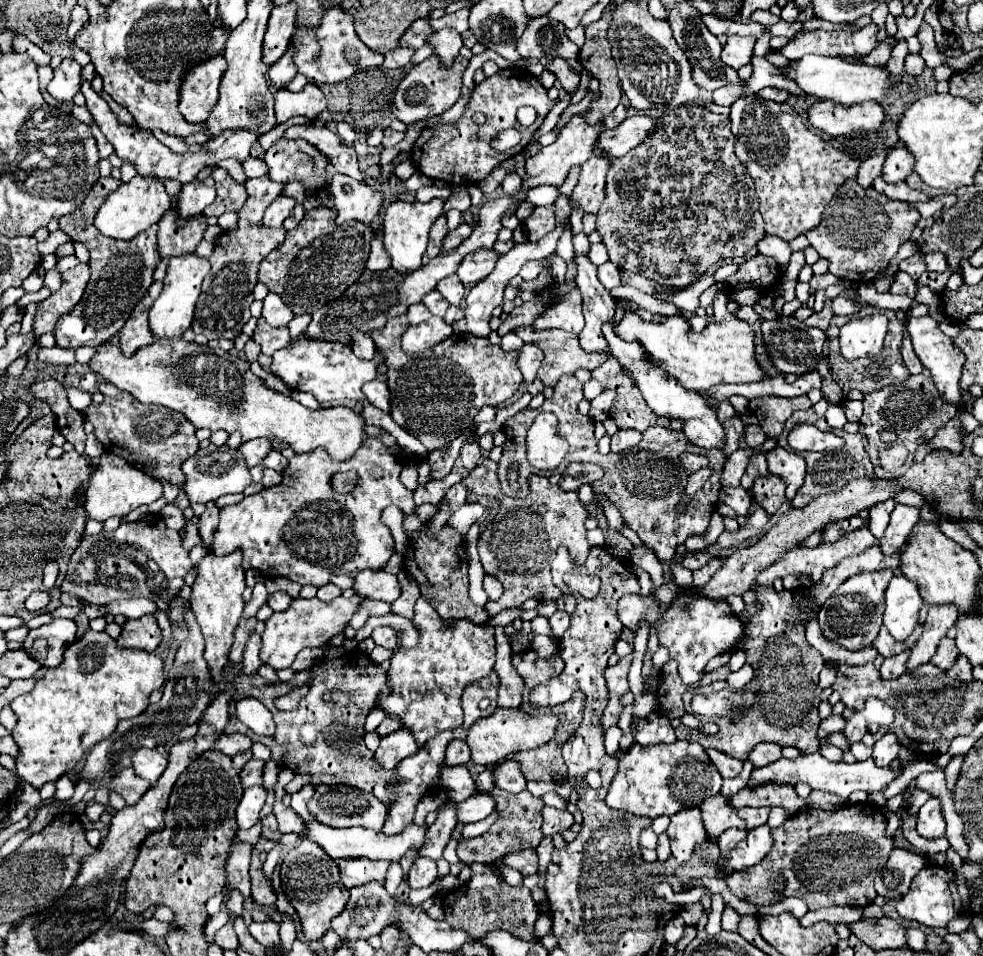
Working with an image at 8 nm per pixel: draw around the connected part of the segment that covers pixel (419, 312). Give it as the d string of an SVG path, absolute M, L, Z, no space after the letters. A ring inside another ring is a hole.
M420 302L420 304L412 304L412 308L408 308L408 320L410 320L412 326L428 320L430 316L432 316L432 314L428 312L428 308L426 308L422 302Z

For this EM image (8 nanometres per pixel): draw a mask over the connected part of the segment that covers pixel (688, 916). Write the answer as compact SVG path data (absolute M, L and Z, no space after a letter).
M688 904L688 906L684 906L682 912L680 912L680 916L684 918L684 922L686 922L688 926L696 926L698 920L702 918L702 914L704 914L702 904Z

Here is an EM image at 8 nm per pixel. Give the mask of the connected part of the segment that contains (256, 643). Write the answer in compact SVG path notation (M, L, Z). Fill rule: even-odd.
M252 632L246 646L244 646L244 662L242 662L242 668L246 674L256 674L256 670L262 666L262 660L258 656L260 652L260 634L258 632Z

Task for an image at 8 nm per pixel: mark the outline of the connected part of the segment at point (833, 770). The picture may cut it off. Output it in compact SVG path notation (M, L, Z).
M900 748L898 752L898 770L892 772L890 766L886 768L878 768L874 766L874 760L868 758L864 762L854 762L854 764L846 764L846 762L830 762L826 760L824 756L820 756L818 752L814 754L802 754L800 758L796 760L786 760L786 758L780 758L764 768L756 768L752 772L752 778L748 782L748 786L758 786L758 784L764 784L764 782L778 782L778 784L792 784L796 786L796 782L806 782L812 790L824 790L824 792L832 792L832 794L838 794L842 798L848 798L852 792L856 790L864 790L864 792L878 792L882 788L886 788L894 778L900 776L900 772L912 764L912 762L918 762L918 760L928 760L930 756L926 754L912 754L908 748Z

